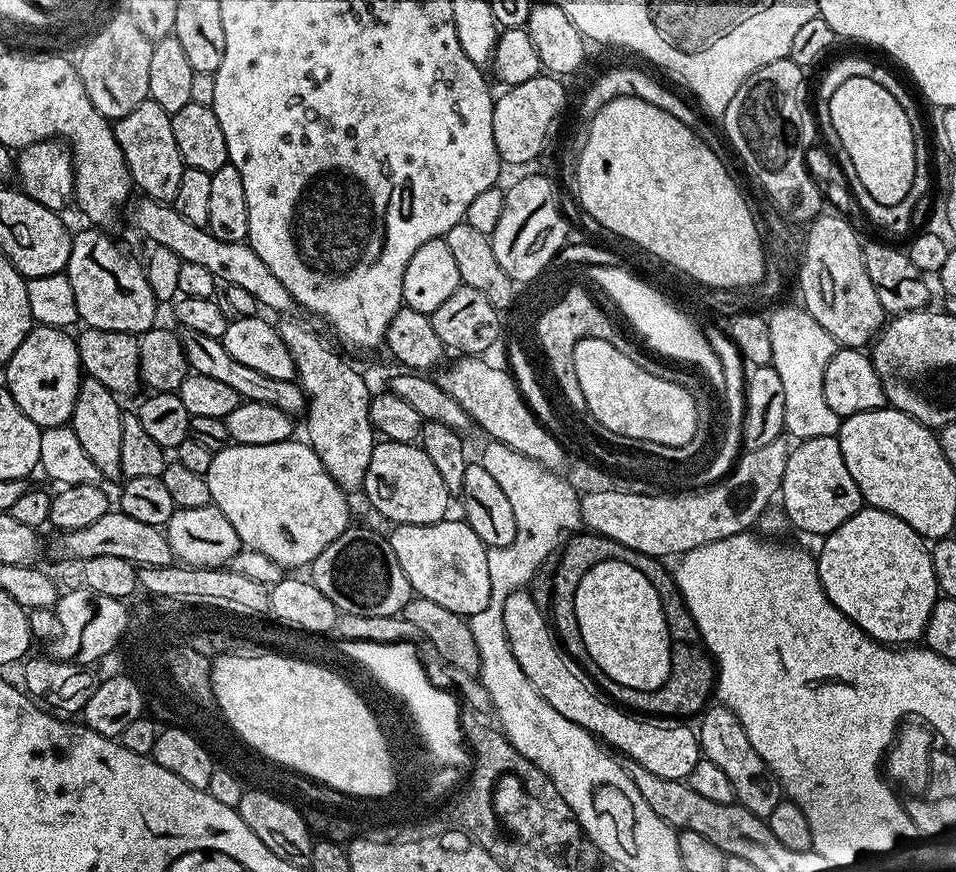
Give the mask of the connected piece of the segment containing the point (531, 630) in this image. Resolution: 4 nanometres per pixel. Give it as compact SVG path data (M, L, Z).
M526 590L509 594L504 602L502 618L510 650L514 658L518 658L518 666L522 666L522 674L526 674L526 678L532 676L530 686L534 686L534 690L538 690L538 694L542 694L542 698L562 714L562 718L570 718L570 722L582 726L624 760L646 766L650 774L687 781L690 770L694 770L702 758L697 733L693 725L692 728L688 725L691 723L671 716L653 718L648 714L637 714L613 703L584 672L583 666L564 651L550 627L546 612L534 606L531 594Z

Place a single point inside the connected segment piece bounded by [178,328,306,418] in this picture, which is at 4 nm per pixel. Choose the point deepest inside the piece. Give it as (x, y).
(208, 356)

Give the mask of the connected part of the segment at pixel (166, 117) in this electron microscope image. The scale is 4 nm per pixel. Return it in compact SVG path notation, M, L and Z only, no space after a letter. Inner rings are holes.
M147 99L130 114L115 121L114 129L118 146L124 155L124 163L128 167L133 185L141 188L143 195L152 200L171 202L174 194L178 194L178 181L182 178L185 162L178 150L178 142L174 142L172 117L158 102Z

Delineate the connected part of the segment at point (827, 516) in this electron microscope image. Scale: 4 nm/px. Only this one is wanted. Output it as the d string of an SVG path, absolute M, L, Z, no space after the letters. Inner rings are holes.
M836 436L801 440L796 446L789 451L778 500L793 529L801 528L804 532L813 532L817 538L823 538L860 511L862 497L854 478L850 478L850 470L846 470Z

